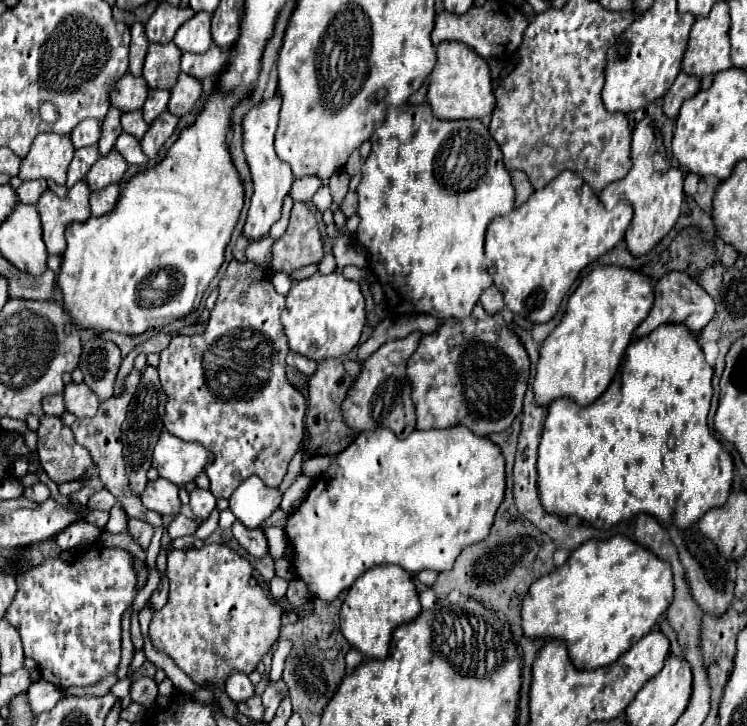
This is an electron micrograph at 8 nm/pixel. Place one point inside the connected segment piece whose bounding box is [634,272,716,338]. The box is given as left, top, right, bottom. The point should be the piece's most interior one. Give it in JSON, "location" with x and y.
{"location":[678,299]}

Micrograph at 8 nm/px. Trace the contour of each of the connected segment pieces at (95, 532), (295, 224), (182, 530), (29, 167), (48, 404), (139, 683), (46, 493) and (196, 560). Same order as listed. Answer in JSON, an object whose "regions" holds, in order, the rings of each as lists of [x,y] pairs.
{"regions":[[[[78,520],[78,522],[74,522],[74,526],[68,526],[60,534],[56,534],[54,542],[62,550],[72,550],[80,542],[84,542],[84,540],[96,540],[98,536],[100,536],[100,528],[98,526],[94,526],[94,524],[86,522],[86,520]]],[[[294,202],[288,230],[274,244],[272,270],[284,270],[292,274],[302,266],[318,264],[322,256],[324,250],[314,214],[304,202]]],[[[178,514],[178,516],[170,522],[170,526],[168,526],[166,530],[168,530],[168,534],[170,534],[172,538],[178,538],[178,536],[188,536],[188,534],[194,534],[194,532],[196,532],[196,528],[198,528],[196,520],[186,518],[184,514]]],[[[42,132],[32,142],[32,148],[26,154],[26,158],[22,158],[18,176],[22,180],[50,178],[56,184],[66,184],[66,170],[72,156],[74,146],[70,142],[70,136]]],[[[56,394],[56,396],[48,396],[48,400],[44,400],[44,412],[46,414],[52,414],[52,416],[62,416],[64,414],[64,400],[62,400],[62,394]]],[[[138,678],[130,686],[130,696],[132,696],[134,702],[148,708],[158,696],[158,686],[156,686],[156,682],[152,678]]],[[[36,482],[24,490],[24,496],[34,500],[34,502],[46,502],[50,498],[50,488],[42,482]]],[[[206,544],[204,548],[168,550],[168,602],[150,622],[150,642],[156,650],[168,654],[196,684],[214,680],[224,686],[232,668],[252,672],[264,654],[276,644],[280,632],[282,606],[272,602],[252,576],[252,564],[222,544]]]]}

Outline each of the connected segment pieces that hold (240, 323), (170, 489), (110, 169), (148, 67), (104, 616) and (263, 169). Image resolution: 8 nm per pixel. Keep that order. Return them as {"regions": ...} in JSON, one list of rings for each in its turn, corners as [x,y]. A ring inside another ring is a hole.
{"regions":[[[[232,260],[218,284],[218,300],[216,300],[216,306],[210,314],[210,322],[204,330],[204,334],[196,334],[196,336],[174,336],[168,344],[168,348],[164,348],[160,352],[160,366],[158,366],[158,372],[160,372],[160,380],[162,380],[162,388],[166,392],[166,416],[164,416],[164,428],[168,428],[168,432],[176,434],[178,438],[182,440],[190,440],[190,442],[200,442],[204,448],[208,448],[208,452],[214,456],[214,462],[208,464],[208,468],[204,470],[206,476],[210,478],[210,492],[216,496],[216,498],[230,498],[232,492],[252,474],[256,474],[258,478],[262,478],[268,486],[272,488],[278,488],[278,484],[282,482],[286,470],[288,470],[288,464],[290,460],[294,458],[294,454],[298,452],[300,444],[302,444],[302,438],[304,438],[304,414],[306,414],[306,398],[302,396],[300,390],[296,390],[288,380],[286,380],[286,354],[290,352],[288,350],[288,340],[286,340],[286,334],[282,330],[282,324],[280,324],[280,312],[284,310],[284,302],[286,298],[282,294],[278,294],[270,282],[270,276],[260,270],[254,262],[238,262],[238,260]]],[[[164,478],[156,482],[148,482],[140,498],[148,510],[154,510],[160,514],[178,514],[182,508],[176,484]]],[[[116,150],[108,152],[106,156],[100,156],[96,160],[96,164],[92,164],[90,172],[86,174],[86,182],[88,182],[90,190],[102,190],[108,184],[120,182],[126,166],[128,166],[126,160]]],[[[174,42],[170,44],[150,44],[146,62],[144,62],[144,78],[150,88],[170,90],[176,84],[180,74],[180,58],[182,52]]],[[[94,544],[88,550],[84,550],[80,556],[76,556],[72,562],[62,562],[60,558],[46,558],[42,564],[34,566],[32,570],[28,570],[26,574],[22,574],[18,578],[18,592],[16,592],[16,598],[6,612],[6,620],[10,624],[14,624],[16,628],[20,626],[18,630],[20,630],[20,638],[22,638],[22,646],[24,646],[24,656],[34,658],[38,662],[40,674],[42,674],[44,680],[56,684],[58,688],[64,688],[64,686],[94,686],[102,678],[106,678],[110,674],[116,674],[116,670],[118,670],[118,664],[120,664],[120,632],[122,632],[120,630],[120,618],[136,596],[136,582],[138,580],[136,580],[134,568],[132,568],[132,556],[122,548],[106,548],[102,544]]],[[[276,94],[272,100],[262,102],[260,106],[252,108],[244,118],[244,152],[254,180],[254,196],[248,210],[248,218],[244,224],[244,236],[248,240],[260,240],[268,234],[270,226],[282,216],[284,196],[290,192],[294,182],[290,164],[282,162],[274,152],[274,136],[278,128],[278,110],[280,110],[280,96]]]]}

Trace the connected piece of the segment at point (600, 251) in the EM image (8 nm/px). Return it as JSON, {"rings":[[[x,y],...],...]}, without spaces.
{"rings":[[[570,170],[534,192],[520,208],[494,218],[486,230],[486,258],[506,308],[534,324],[548,322],[584,266],[610,252],[624,238],[630,220],[630,204],[606,210],[592,188]]]}

